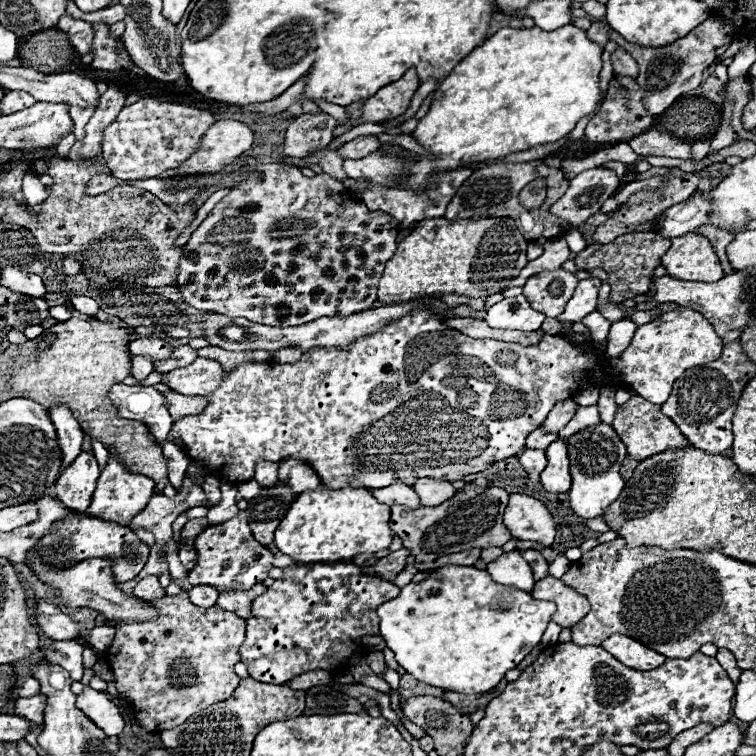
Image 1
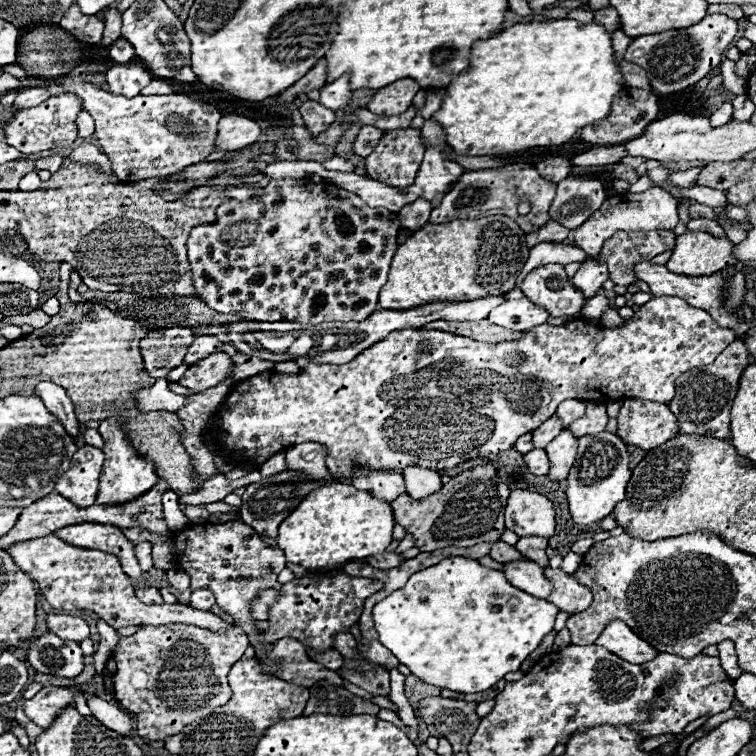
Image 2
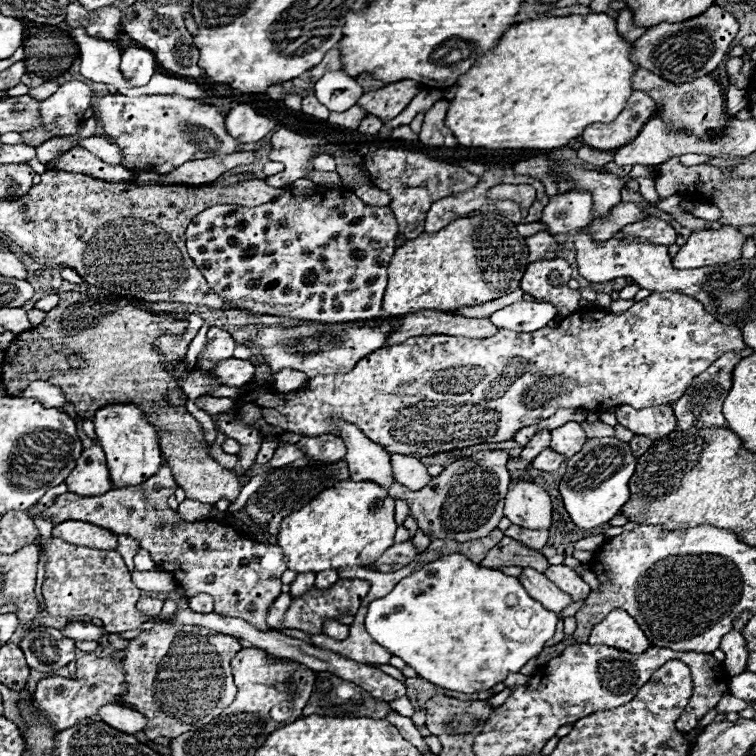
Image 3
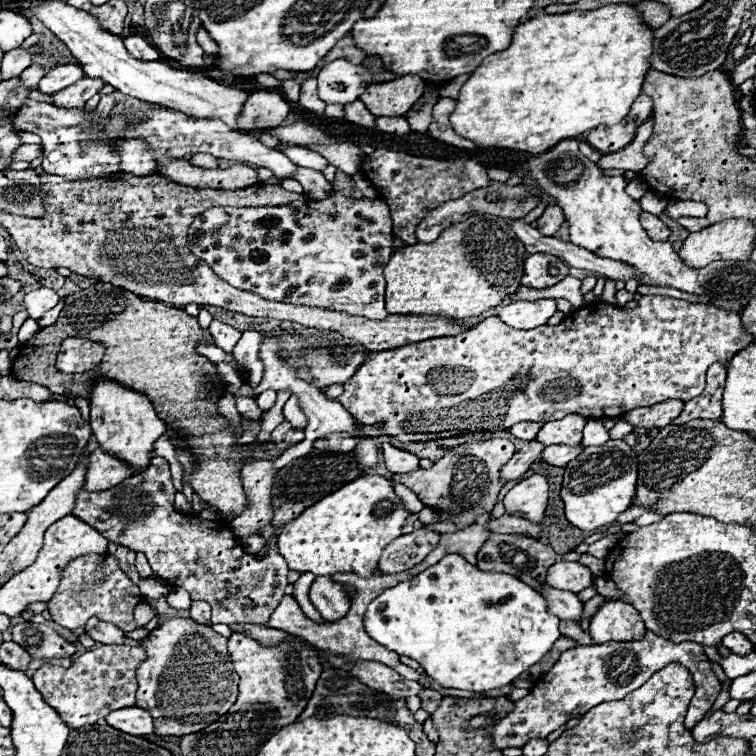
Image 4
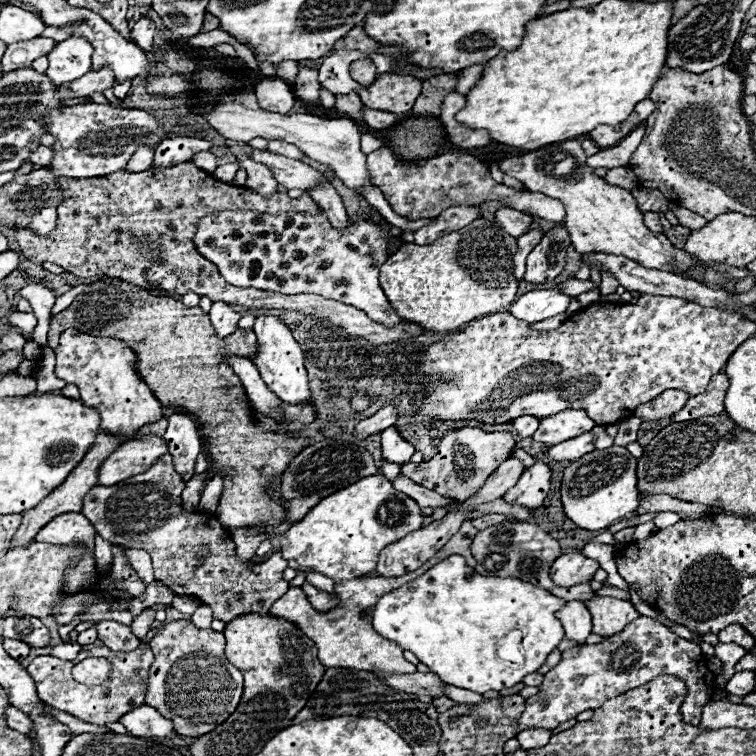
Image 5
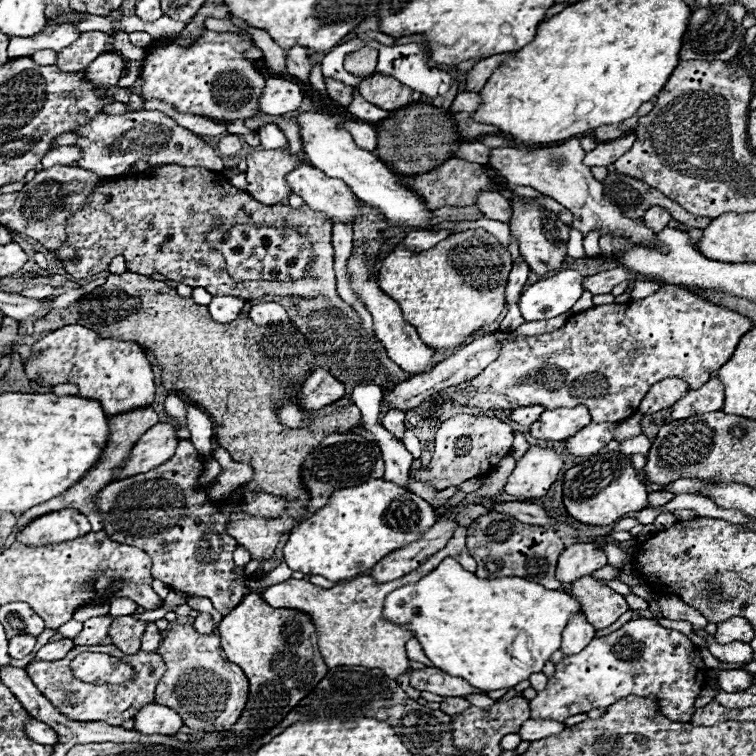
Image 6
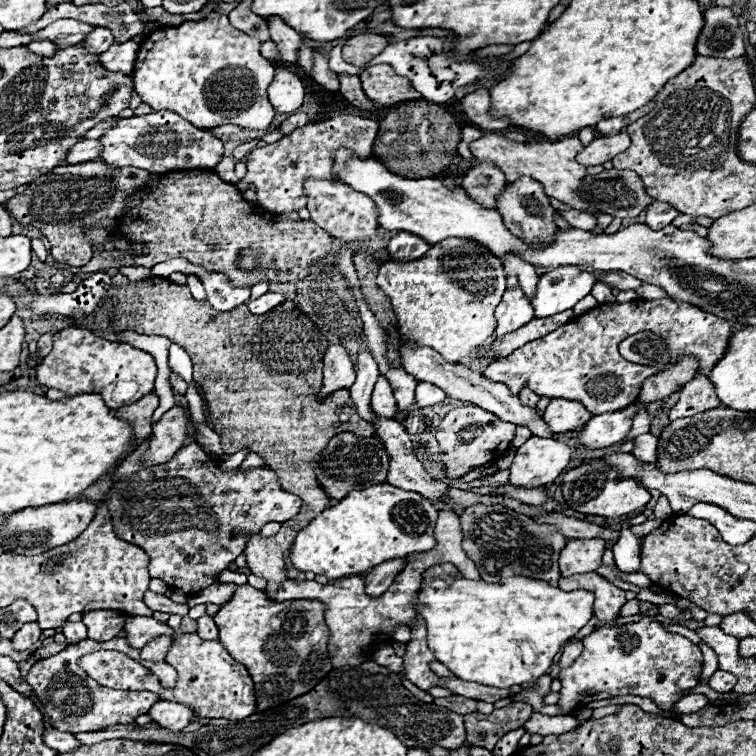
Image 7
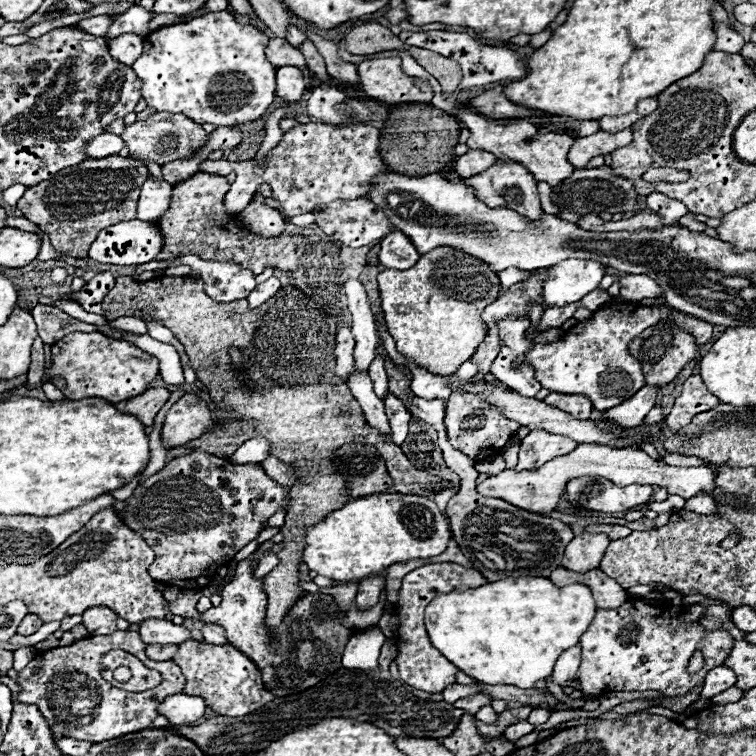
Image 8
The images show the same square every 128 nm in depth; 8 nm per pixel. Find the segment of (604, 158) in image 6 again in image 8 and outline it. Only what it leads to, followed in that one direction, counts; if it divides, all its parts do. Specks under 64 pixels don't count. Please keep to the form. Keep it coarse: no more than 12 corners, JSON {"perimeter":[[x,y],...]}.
{"perimeter":[[596,132],[576,138],[568,152],[574,168],[608,156],[632,142],[624,132]]}

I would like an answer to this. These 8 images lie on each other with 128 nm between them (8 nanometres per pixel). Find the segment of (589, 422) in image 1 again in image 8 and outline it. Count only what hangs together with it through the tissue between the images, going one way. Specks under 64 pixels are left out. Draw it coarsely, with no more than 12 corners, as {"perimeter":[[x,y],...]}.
{"perimeter":[[661,456],[668,465],[690,467],[708,464],[695,456]]}

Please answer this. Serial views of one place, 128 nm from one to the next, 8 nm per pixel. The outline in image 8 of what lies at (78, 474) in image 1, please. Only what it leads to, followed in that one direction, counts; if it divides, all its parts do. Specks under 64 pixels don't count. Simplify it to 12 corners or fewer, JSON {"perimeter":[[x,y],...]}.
{"perimeter":[[184,394],[166,414],[166,450],[200,438],[214,426],[206,402]]}

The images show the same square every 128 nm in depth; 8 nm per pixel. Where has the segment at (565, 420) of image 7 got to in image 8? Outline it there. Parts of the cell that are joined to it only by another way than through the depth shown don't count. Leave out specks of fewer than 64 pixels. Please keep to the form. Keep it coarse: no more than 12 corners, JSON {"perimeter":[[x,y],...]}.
{"perimeter":[[552,392],[546,404],[588,420],[592,402],[586,396]]}

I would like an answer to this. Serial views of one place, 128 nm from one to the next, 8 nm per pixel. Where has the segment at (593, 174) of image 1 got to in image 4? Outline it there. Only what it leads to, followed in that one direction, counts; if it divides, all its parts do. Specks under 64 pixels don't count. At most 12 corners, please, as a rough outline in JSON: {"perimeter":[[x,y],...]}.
{"perimeter":[[550,204],[538,218],[544,236],[552,236],[566,222],[558,204]]}

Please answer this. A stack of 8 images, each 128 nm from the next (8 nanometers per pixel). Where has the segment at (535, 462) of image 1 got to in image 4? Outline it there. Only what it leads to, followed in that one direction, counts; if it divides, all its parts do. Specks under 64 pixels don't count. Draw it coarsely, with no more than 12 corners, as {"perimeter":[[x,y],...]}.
{"perimeter":[[546,446],[542,462],[564,468],[582,446]]}

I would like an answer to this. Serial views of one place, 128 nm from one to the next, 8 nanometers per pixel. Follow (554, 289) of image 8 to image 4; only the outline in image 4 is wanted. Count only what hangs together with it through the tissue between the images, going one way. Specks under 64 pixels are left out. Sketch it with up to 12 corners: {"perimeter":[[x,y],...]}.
{"perimeter":[[552,298],[518,300],[498,318],[518,330],[544,326],[556,312]]}

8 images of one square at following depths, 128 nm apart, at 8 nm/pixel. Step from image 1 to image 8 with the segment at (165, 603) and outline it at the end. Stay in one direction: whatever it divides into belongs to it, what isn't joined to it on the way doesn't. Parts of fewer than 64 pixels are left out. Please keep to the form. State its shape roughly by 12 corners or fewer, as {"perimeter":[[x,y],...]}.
{"perimeter":[[230,644],[178,646],[184,692],[218,716],[274,700],[260,670]]}

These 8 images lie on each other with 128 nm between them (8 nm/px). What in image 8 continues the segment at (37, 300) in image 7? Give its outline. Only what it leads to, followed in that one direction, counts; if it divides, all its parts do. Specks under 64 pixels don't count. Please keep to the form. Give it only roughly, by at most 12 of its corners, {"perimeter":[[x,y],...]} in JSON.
{"perimeter":[[98,272],[76,294],[86,312],[104,314],[102,298],[114,286],[110,272]]}

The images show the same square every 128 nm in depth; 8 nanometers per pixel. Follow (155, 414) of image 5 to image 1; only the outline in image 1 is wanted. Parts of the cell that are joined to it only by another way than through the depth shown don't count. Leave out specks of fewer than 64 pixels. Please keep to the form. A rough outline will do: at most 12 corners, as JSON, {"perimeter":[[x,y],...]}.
{"perimeter":[[114,456],[86,514],[126,526],[154,496],[152,478]]}

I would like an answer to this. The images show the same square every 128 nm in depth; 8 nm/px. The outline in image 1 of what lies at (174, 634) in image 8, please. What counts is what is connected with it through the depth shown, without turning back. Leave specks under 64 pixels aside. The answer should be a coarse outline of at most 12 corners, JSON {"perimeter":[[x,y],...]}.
{"perimeter":[[52,602],[34,618],[52,640],[74,640],[80,626]]}

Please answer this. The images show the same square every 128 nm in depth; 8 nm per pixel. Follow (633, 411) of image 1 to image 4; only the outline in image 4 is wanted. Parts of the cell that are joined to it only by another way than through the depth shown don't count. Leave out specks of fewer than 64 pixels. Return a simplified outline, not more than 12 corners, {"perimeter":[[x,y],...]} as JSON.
{"perimeter":[[682,400],[636,408],[620,418],[638,428],[664,428],[680,416]]}

